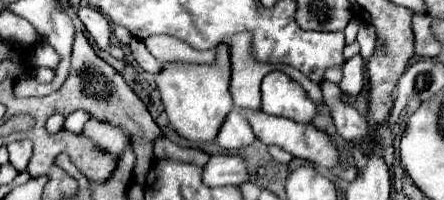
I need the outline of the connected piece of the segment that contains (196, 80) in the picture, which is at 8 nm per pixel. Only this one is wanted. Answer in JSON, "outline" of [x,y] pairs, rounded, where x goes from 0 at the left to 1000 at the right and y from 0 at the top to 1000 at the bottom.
{"outline":[[[507,210],[489,220],[484,310],[475,320],[421,320],[421,310],[372,310],[367,350],[349,380],[372,560],[390,640],[421,700],[480,710],[507,580],[525,550],[525,500],[516,470],[516,230]]]}

